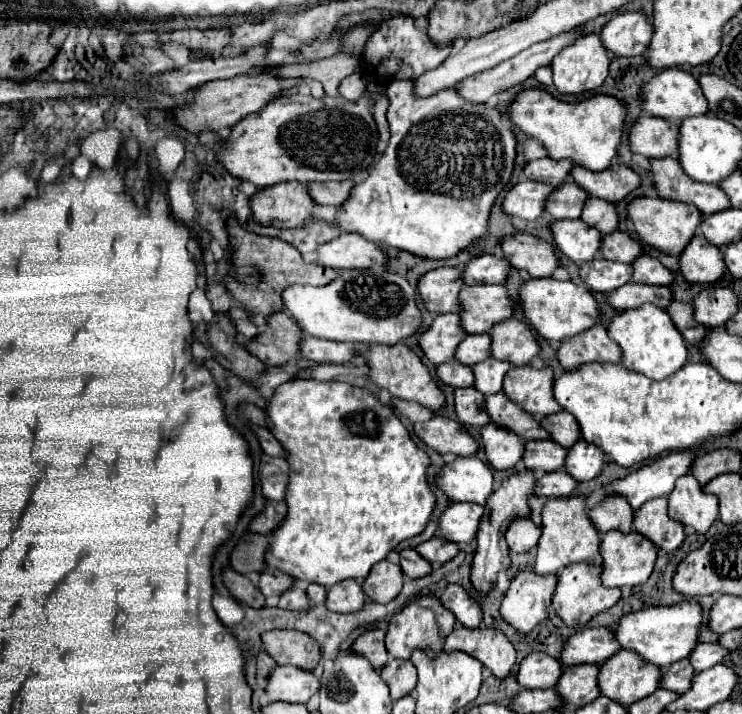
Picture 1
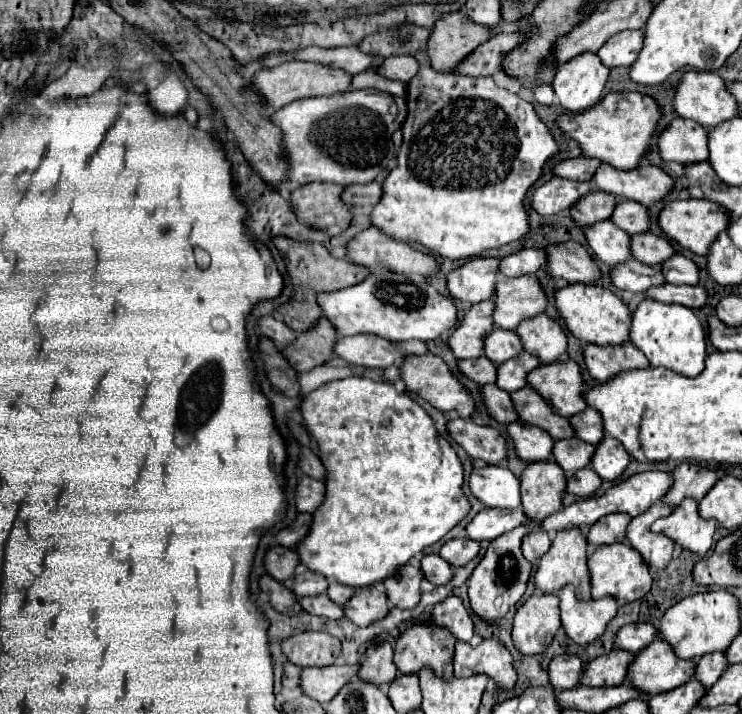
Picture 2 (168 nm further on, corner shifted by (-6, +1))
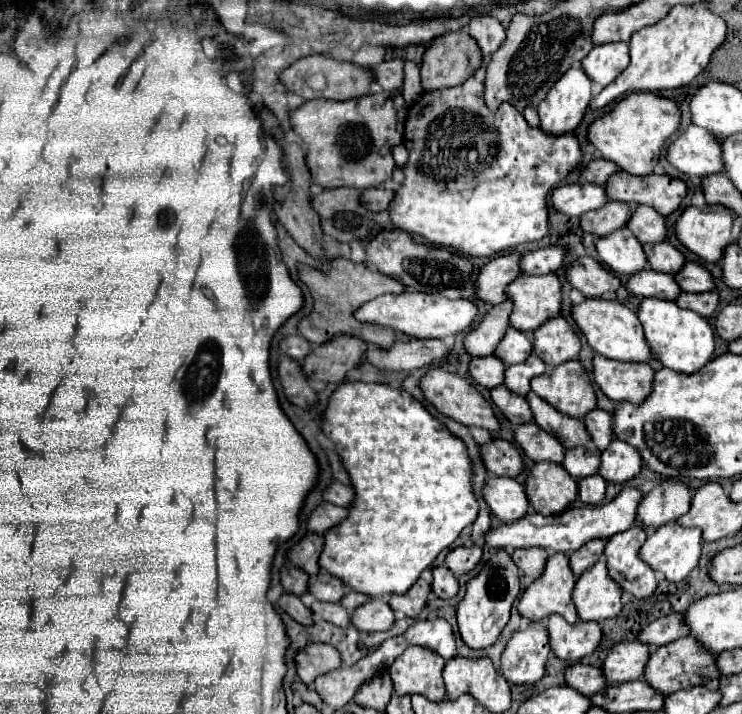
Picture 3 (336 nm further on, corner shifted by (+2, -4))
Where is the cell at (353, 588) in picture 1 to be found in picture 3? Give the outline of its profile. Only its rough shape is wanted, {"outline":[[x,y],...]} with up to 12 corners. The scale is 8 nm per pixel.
{"outline":[[370,599],[352,613],[360,631],[388,631],[394,611],[388,603]]}

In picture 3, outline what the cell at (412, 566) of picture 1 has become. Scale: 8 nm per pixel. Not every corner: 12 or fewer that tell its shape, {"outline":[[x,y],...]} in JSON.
{"outline":[[448,567],[432,569],[434,595],[456,597],[460,583]]}

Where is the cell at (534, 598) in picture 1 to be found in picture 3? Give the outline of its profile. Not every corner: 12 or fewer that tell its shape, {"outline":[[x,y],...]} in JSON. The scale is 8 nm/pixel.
{"outline":[[546,623],[516,631],[500,671],[512,685],[544,677],[550,645]]}

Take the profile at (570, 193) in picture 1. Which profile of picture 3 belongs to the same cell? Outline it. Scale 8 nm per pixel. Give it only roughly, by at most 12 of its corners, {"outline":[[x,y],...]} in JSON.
{"outline":[[608,201],[584,213],[584,231],[602,237],[626,227],[634,207]]}

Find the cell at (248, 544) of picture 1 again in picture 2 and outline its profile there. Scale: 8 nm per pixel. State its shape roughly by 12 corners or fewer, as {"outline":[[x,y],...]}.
{"outline":[[270,546],[264,556],[266,572],[286,582],[296,568],[296,552]]}

